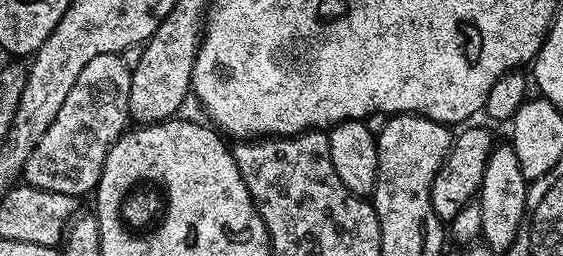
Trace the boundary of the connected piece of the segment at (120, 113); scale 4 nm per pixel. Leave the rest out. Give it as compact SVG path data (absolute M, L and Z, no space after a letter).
M120 54L97 55L97 59L85 63L85 71L77 75L77 83L73 83L73 91L69 91L65 103L61 103L61 111L57 111L57 119L49 123L49 131L45 131L45 135L41 135L41 143L33 147L33 155L29 155L29 163L25 163L23 168L22 180L38 189L64 193L76 199L82 198L82 193L90 194L99 184L105 159L113 143L128 128L130 86L131 70L125 67Z

